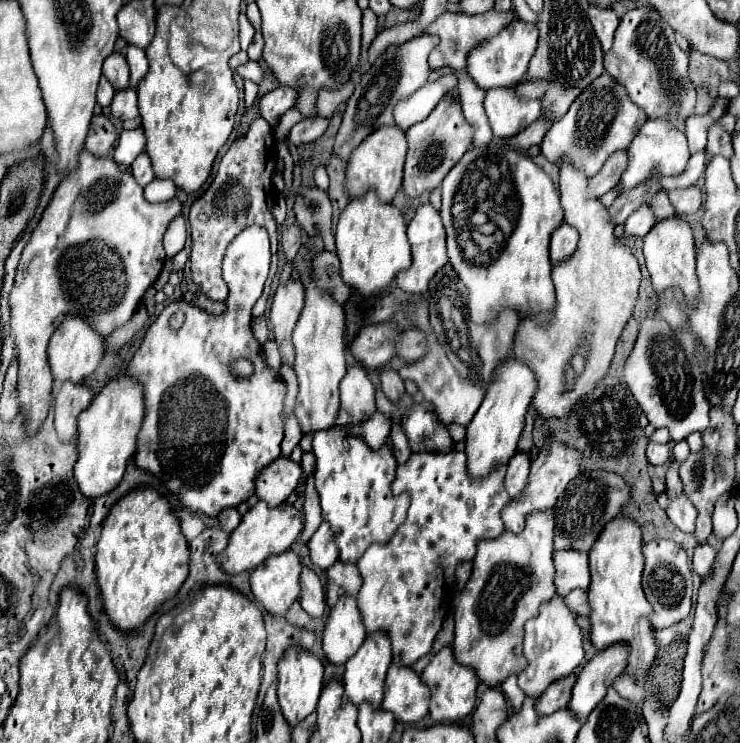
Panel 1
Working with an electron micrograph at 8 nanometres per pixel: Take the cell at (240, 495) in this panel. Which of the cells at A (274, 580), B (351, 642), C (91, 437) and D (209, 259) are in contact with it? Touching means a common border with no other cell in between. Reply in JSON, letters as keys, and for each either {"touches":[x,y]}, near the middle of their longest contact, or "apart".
{"A":"apart","B":"apart","C":{"touches":[144,408]},"D":{"touches":[227,248]}}

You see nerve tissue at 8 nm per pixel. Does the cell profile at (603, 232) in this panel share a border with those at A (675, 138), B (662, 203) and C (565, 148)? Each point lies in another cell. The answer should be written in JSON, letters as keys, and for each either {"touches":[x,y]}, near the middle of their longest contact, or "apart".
{"A":{"touches":[602,204]},"B":"apart","C":{"touches":[573,164]}}

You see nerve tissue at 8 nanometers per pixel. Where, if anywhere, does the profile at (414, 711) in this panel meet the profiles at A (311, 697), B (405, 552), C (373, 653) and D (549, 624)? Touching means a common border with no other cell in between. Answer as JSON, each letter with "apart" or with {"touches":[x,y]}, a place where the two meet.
{"A":"apart","B":{"touches":[402,664]},"C":{"touches":[384,683]},"D":"apart"}

